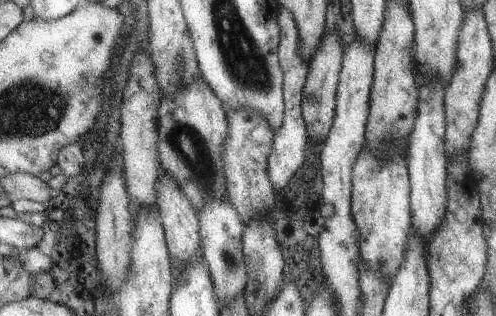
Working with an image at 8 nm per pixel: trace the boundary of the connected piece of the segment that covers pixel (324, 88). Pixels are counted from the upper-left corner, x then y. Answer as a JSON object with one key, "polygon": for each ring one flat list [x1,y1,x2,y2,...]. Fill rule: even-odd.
{"polygon":[[324,32,321,42,316,48,314,55,306,66,307,72,301,90,301,112,305,123,307,138,313,143,321,143,329,134,329,129,334,115,334,98,336,84,338,83,338,74,342,61,342,49,339,46,339,38,334,34],[327,34,327,36,325,35]]}

